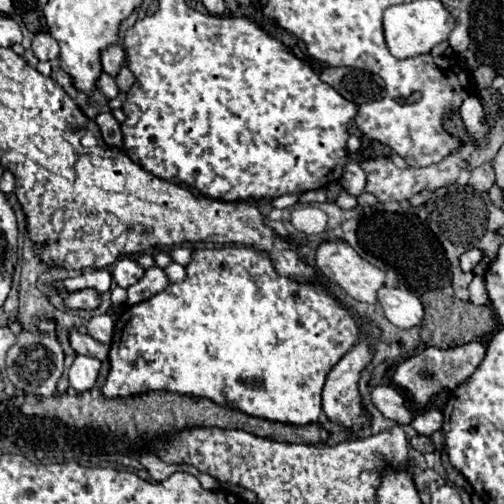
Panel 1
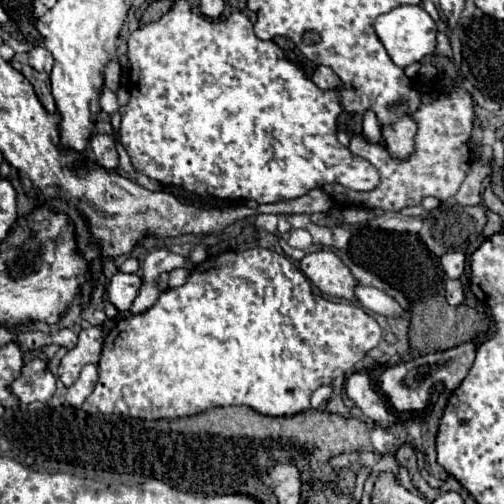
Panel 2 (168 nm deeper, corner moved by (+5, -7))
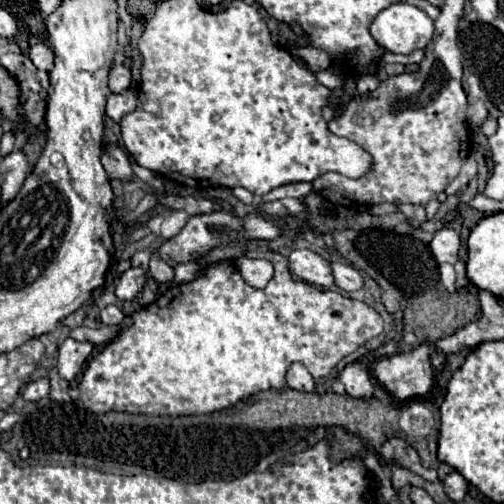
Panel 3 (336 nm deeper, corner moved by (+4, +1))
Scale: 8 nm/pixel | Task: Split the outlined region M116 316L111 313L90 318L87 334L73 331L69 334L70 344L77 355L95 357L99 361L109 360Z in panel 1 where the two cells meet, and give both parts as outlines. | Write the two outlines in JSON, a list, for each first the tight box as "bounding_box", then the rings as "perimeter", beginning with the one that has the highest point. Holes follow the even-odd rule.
[{"bounding_box":[87,313,116,344],"perimeter":[[[111,313],[90,318],[87,322],[87,334],[96,339],[96,341],[111,344],[116,318]]]},{"bounding_box":[69,331,111,361],"perimeter":[[[73,331],[69,334],[70,344],[72,345],[77,355],[84,355],[85,357],[95,357],[99,361],[109,360],[111,344],[101,343],[96,341],[88,334],[80,334],[80,332]]]}]

